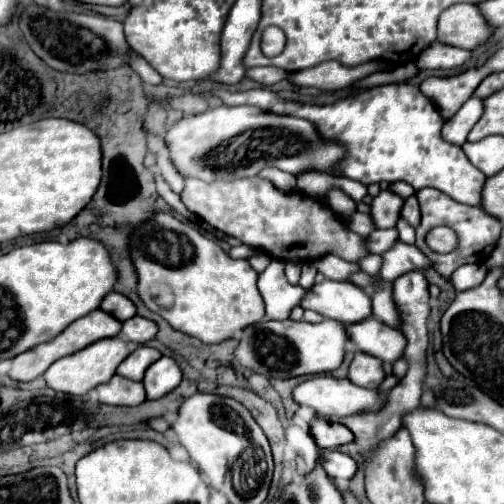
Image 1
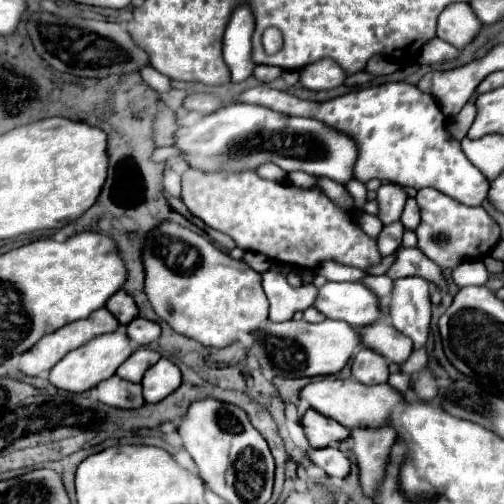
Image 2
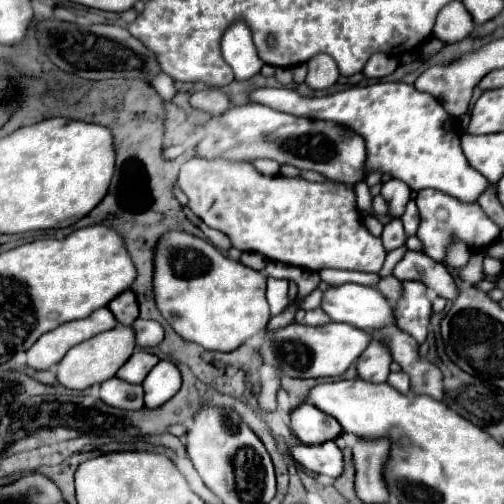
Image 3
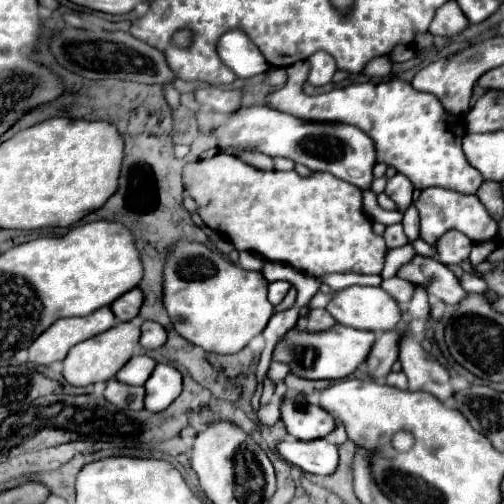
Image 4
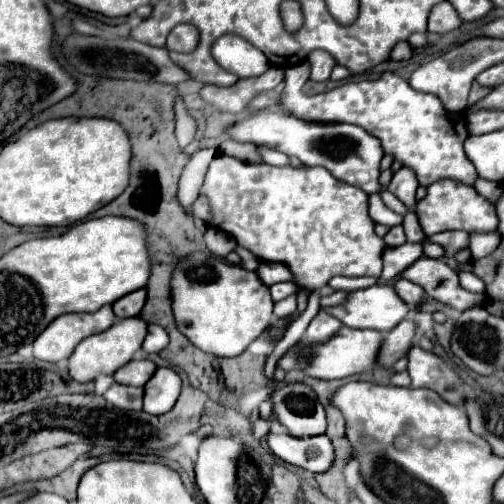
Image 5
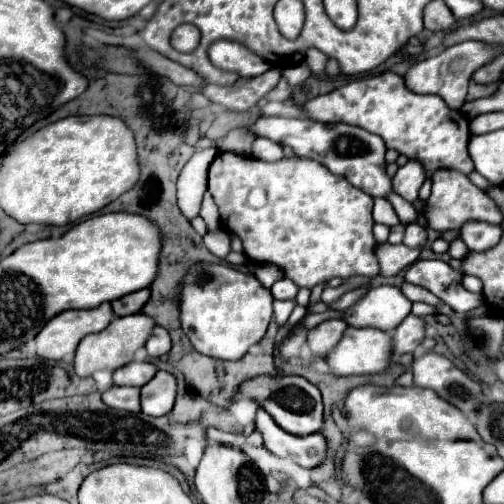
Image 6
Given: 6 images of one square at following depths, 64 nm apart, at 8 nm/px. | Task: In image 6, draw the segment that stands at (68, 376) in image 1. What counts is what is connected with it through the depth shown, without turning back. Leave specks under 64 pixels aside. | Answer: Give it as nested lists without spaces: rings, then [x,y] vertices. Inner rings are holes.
[[[142,312],[130,314],[130,316],[122,316],[122,318],[114,318],[108,328],[104,328],[102,332],[94,332],[88,334],[80,340],[78,350],[76,350],[76,358],[74,358],[74,370],[78,376],[92,376],[92,372],[96,370],[118,370],[124,364],[132,362],[132,356],[138,348],[142,348],[148,340],[148,336],[152,334],[152,328],[156,326],[156,320],[152,320],[150,316],[144,316]]]

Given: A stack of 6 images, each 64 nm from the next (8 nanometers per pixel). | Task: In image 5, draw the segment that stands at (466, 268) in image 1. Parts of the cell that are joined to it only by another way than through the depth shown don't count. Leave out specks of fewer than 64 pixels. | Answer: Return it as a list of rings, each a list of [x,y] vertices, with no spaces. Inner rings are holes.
[[[494,230],[494,232],[470,232],[468,240],[470,240],[468,248],[472,252],[472,258],[480,258],[480,256],[490,254],[500,244],[500,232],[498,230]]]

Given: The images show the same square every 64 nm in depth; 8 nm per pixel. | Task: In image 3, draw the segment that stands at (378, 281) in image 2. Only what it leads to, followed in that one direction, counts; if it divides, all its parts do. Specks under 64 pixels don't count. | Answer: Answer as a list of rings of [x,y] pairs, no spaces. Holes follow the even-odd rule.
[[[386,276],[386,278],[382,278],[380,282],[378,282],[378,286],[376,286],[392,304],[394,304],[394,300],[398,300],[400,296],[402,296],[402,282],[400,280],[396,280],[394,276]]]

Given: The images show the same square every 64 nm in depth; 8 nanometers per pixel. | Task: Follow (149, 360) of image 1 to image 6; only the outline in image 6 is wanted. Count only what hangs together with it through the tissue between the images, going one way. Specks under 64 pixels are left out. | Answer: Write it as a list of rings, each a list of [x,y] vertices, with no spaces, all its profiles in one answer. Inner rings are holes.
[[[130,362],[114,372],[114,386],[138,386],[142,388],[156,374],[156,366],[150,362]]]

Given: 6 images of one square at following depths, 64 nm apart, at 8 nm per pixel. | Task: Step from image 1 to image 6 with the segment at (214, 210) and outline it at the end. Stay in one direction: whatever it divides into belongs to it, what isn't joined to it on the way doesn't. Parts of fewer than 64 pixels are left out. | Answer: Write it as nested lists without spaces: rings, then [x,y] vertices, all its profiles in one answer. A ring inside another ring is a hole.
[[[220,152],[210,164],[208,190],[228,230],[242,238],[244,252],[260,264],[274,264],[298,286],[312,288],[334,276],[378,276],[372,236],[372,196],[302,156],[278,162]]]

